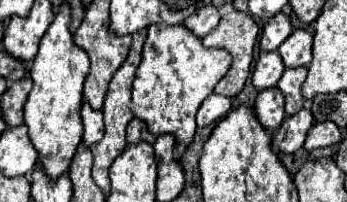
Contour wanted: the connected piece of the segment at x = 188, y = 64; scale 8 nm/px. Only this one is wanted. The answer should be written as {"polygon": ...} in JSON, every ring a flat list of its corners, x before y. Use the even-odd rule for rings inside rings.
{"polygon":[[152,24,144,42,142,62,136,70,132,86,132,112,144,122,128,124,128,144,146,140,156,142,160,134,174,134,174,154,180,158,196,132,196,112,214,86,224,78,232,62,232,56,224,48,204,48,202,40,192,34,184,24],[148,124,148,126,146,126],[150,128,150,130,148,130],[156,134,156,136,152,136]]}

